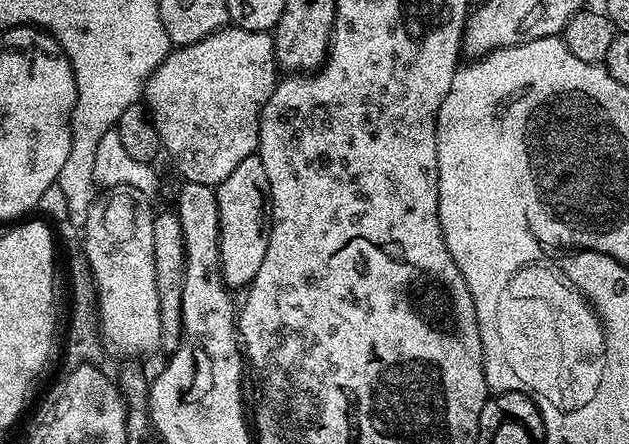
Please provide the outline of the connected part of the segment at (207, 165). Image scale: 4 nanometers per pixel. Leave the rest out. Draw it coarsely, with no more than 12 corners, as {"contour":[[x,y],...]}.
{"contour":[[273,35],[170,49],[143,102],[182,179],[257,153]]}

